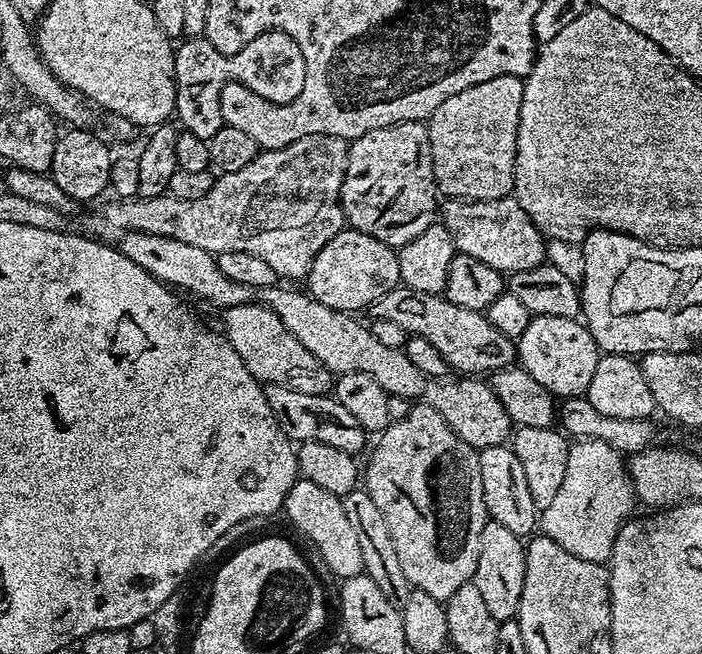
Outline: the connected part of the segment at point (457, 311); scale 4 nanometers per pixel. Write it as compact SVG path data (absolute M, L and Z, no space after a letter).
M398 286L372 305L371 315L378 320L394 322L402 326L409 336L426 338L438 354L448 364L449 369L458 371L460 374L491 374L511 368L517 363L518 348L502 330L498 330L488 320L487 315L474 310L465 310L463 306L454 306L454 302L444 299L440 294L426 294L422 290L410 290L403 286Z

